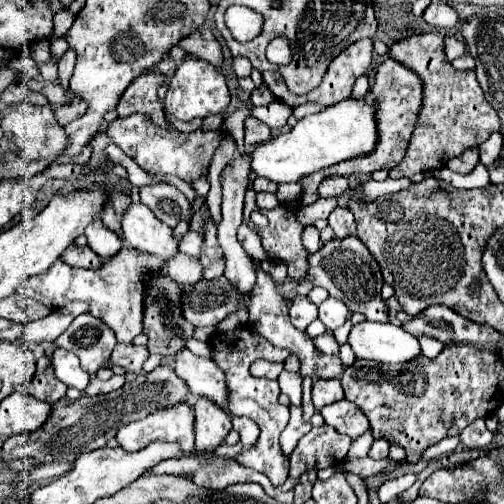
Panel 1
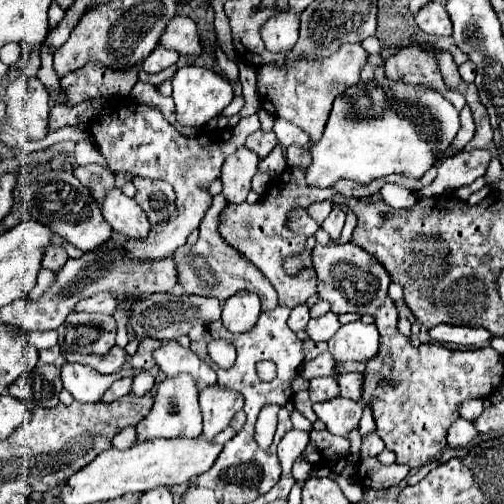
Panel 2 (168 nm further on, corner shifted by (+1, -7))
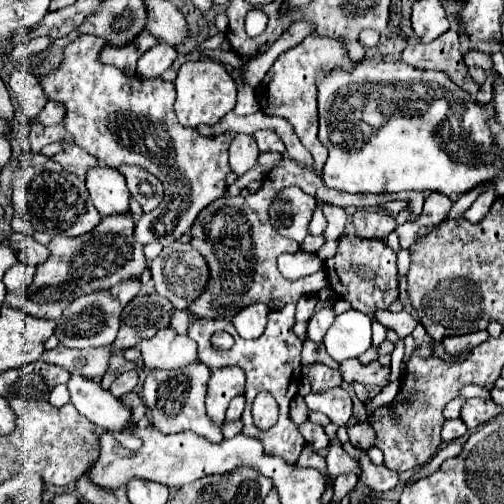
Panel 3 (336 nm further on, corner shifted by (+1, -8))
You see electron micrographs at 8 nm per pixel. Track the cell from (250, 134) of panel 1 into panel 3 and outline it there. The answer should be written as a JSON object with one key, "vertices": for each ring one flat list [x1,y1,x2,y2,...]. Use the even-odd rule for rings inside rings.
{"vertices":[[260,130,254,134,260,152,284,152,282,140,272,130]]}

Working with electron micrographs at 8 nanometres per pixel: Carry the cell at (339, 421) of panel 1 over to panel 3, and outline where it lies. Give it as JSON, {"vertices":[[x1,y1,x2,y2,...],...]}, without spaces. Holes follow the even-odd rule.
{"vertices":[[332,388,322,394,310,392,306,396,306,404,310,410,326,414,338,426,346,426,352,416,352,400,344,388]]}

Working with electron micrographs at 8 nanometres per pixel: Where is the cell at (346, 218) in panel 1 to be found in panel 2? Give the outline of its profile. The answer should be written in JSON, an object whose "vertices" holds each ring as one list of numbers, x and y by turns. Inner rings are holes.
{"vertices":[[334,205,332,213,326,217,326,221,322,223,322,229,330,235,330,239,338,239,342,227,344,227,344,219,346,219,346,213,342,211,340,205]]}

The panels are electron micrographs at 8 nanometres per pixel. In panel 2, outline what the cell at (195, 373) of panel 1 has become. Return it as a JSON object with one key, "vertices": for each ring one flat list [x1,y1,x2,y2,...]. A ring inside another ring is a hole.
{"vertices":[[164,341,154,351,154,361,164,375,194,375,194,379,198,379,200,389,208,383,216,383,216,373,212,371,212,367,206,365,190,347,178,345,178,341]]}

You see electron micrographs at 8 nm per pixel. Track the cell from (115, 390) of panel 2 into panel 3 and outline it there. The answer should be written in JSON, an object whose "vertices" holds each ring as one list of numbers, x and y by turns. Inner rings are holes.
{"vertices":[[130,370,130,372,120,374,120,376,118,376,118,378,112,382,110,392,112,392,116,398,120,398,122,394,132,392,136,384,138,384,138,374,136,374,136,370]]}

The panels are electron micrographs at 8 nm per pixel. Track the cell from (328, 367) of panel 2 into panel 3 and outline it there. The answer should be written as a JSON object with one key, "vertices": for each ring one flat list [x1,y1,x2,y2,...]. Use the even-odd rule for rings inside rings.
{"vertices":[[378,360,370,362,370,364,360,364,356,362,356,366,346,366,346,368,354,368,354,370,340,370,342,378,356,378,356,380,368,380,370,384,376,384,376,386,384,386,388,382,388,372,390,368,384,368,378,364]]}

